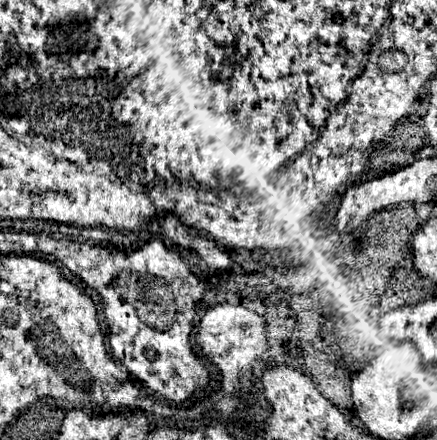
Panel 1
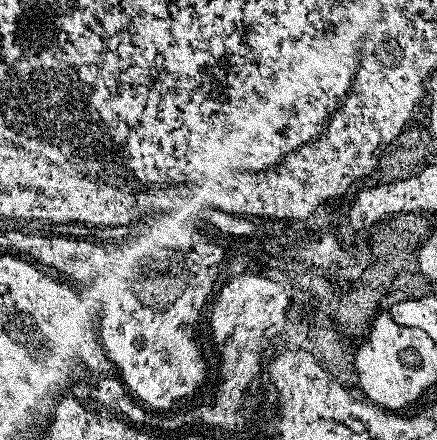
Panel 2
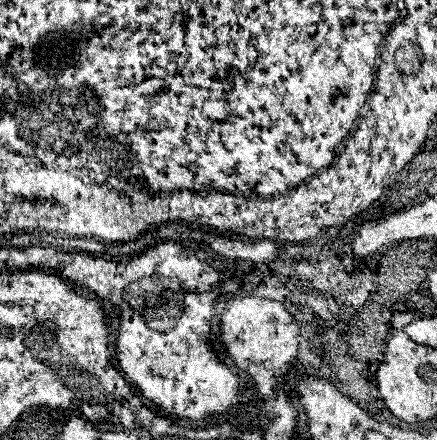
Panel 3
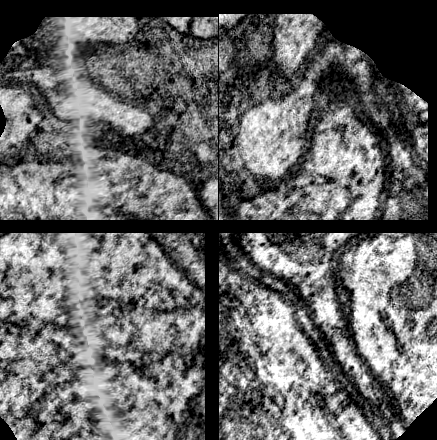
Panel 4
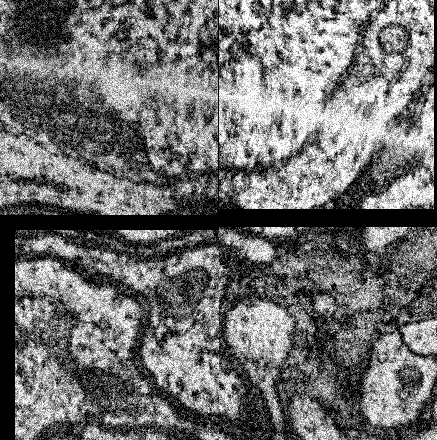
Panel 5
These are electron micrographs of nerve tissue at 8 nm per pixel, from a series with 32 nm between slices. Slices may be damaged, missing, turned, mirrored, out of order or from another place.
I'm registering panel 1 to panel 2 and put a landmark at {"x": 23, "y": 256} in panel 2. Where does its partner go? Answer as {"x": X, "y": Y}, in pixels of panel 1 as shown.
{"x": 55, "y": 258}

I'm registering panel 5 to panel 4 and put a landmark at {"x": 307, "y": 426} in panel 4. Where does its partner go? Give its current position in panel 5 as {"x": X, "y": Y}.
{"x": 10, "y": 153}

